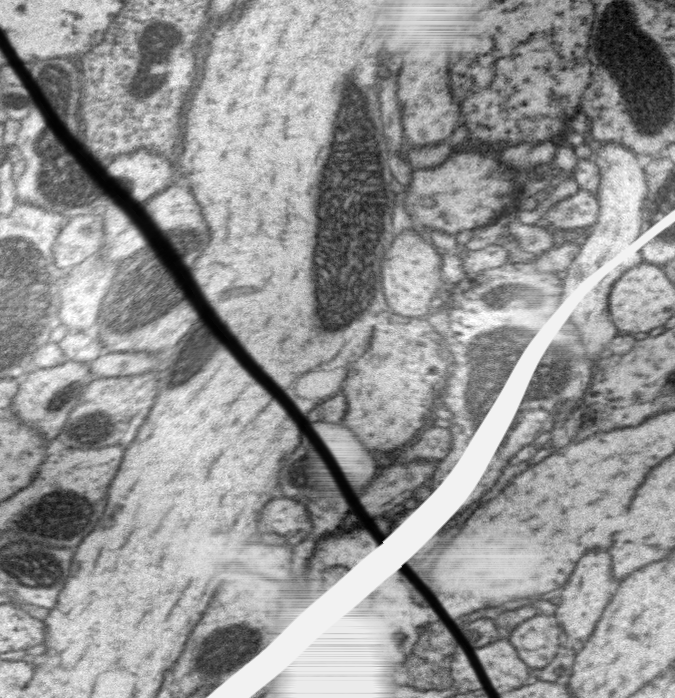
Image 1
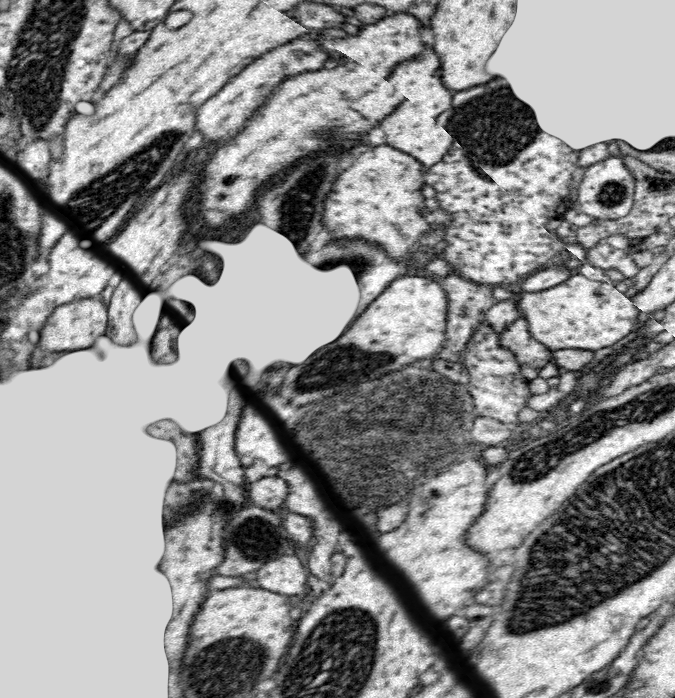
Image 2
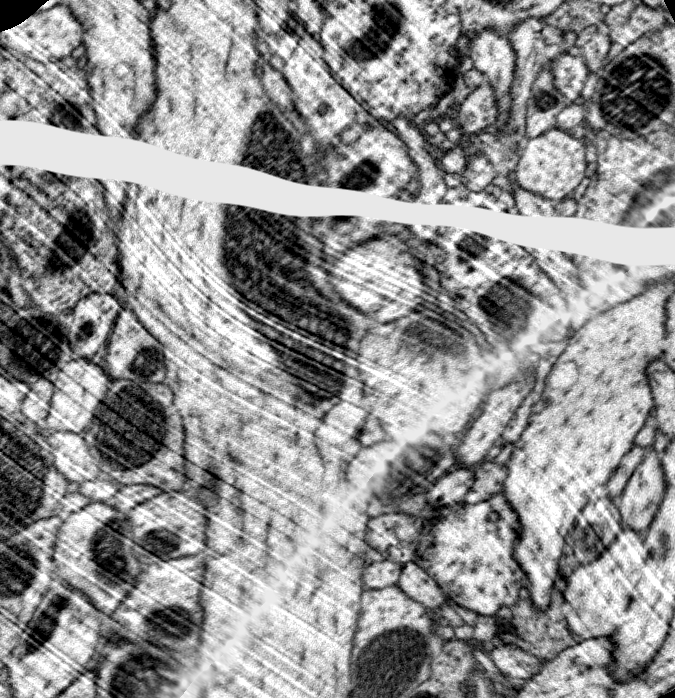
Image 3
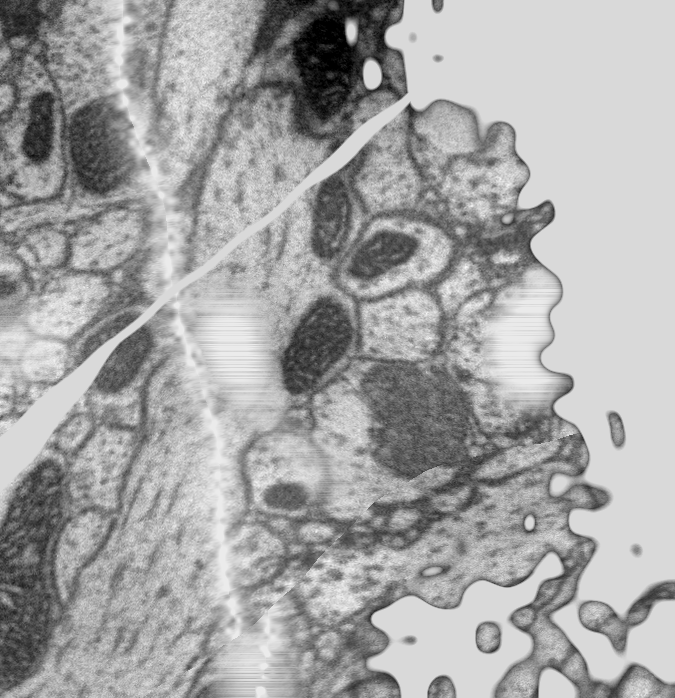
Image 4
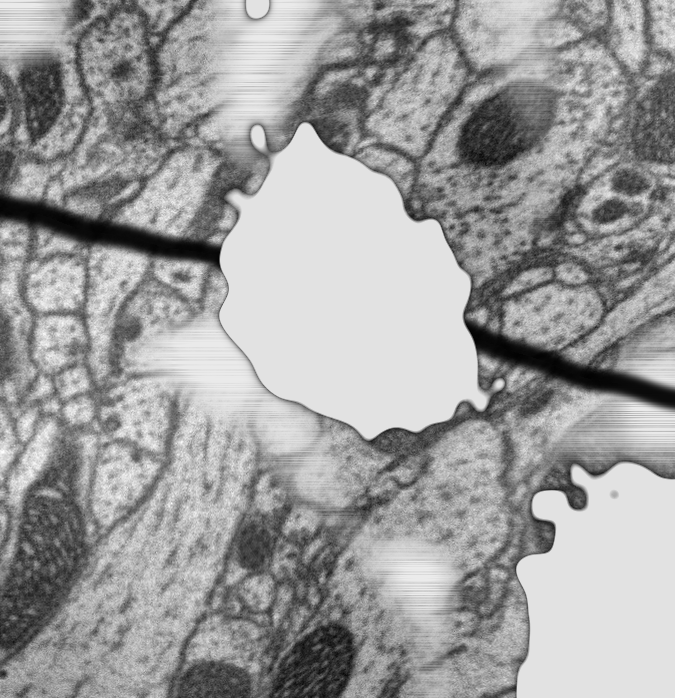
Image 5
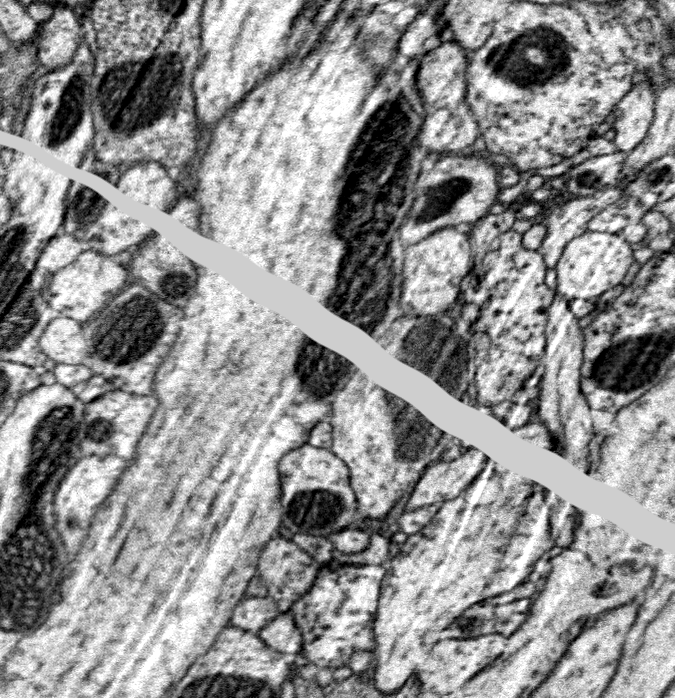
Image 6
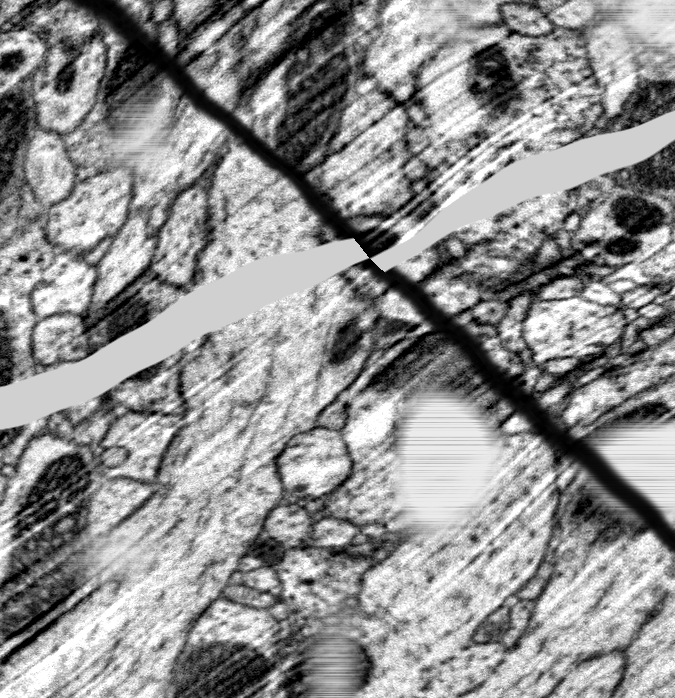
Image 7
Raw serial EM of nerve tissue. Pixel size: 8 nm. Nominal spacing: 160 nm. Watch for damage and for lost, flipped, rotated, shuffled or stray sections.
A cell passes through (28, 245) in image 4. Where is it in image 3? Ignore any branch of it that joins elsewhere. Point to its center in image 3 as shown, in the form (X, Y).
(37, 404)

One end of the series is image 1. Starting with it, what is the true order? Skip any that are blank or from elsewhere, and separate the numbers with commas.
1, 3, 6, 4, 7, 5, 2

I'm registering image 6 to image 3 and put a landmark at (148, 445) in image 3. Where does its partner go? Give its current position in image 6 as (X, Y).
(141, 346)

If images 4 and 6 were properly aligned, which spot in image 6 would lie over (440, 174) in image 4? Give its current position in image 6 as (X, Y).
(482, 130)

